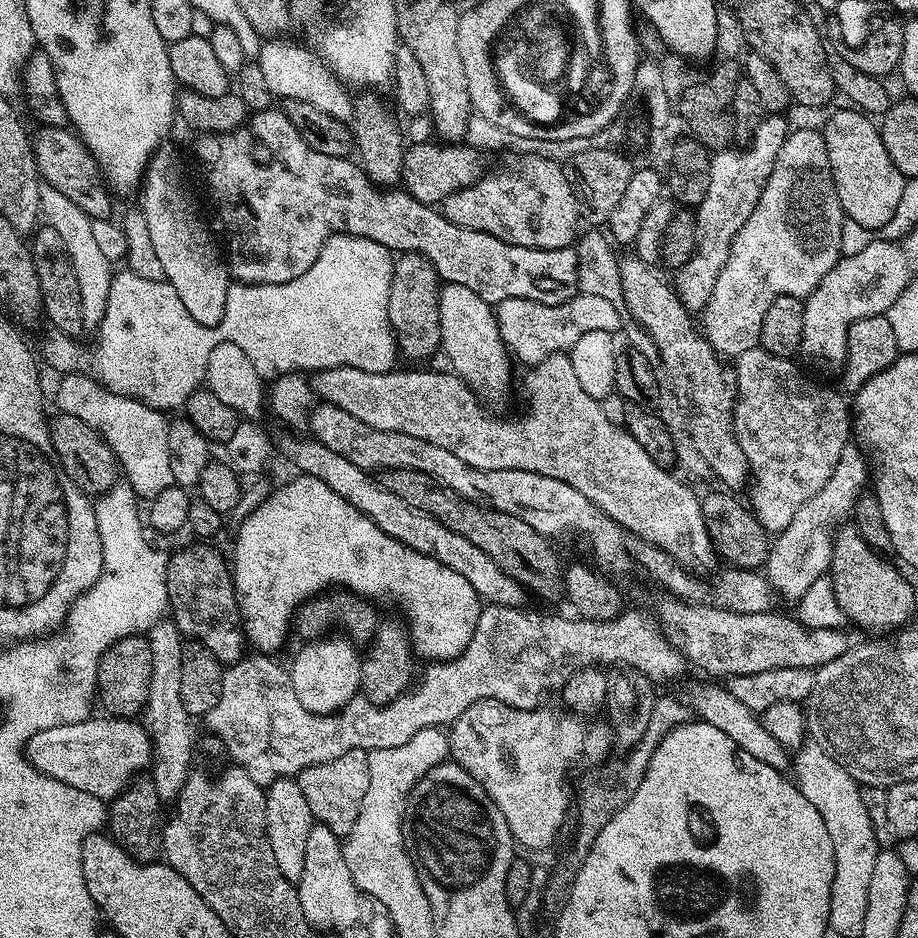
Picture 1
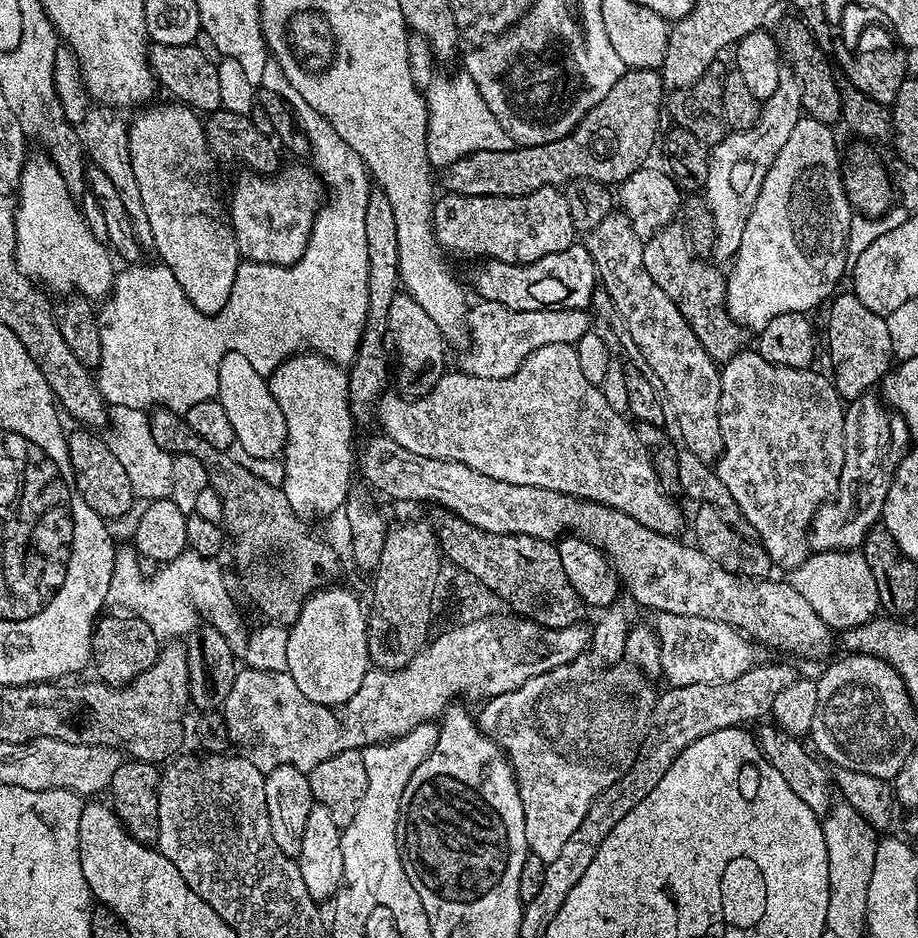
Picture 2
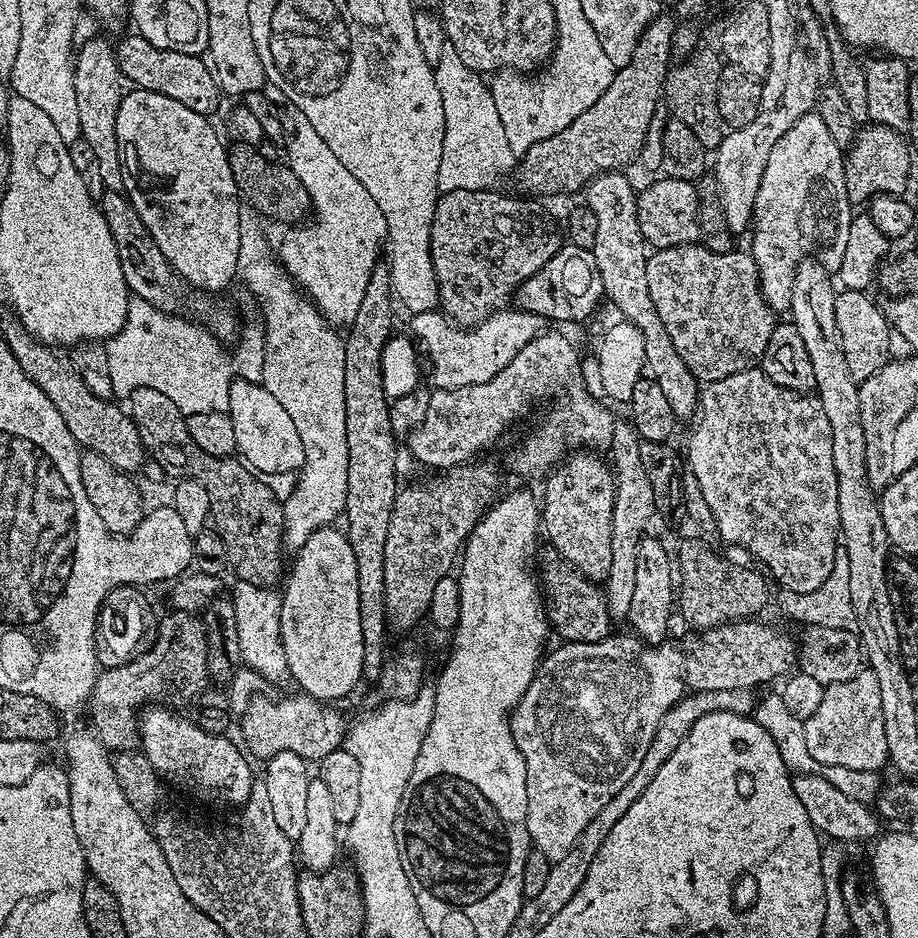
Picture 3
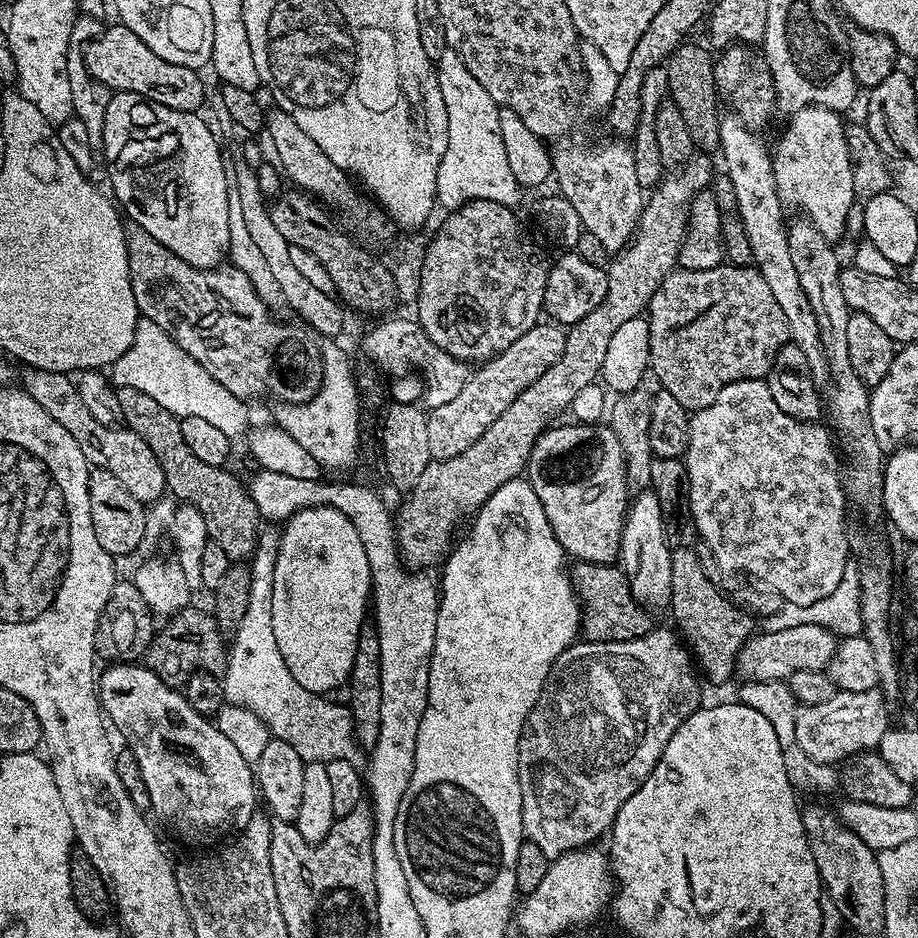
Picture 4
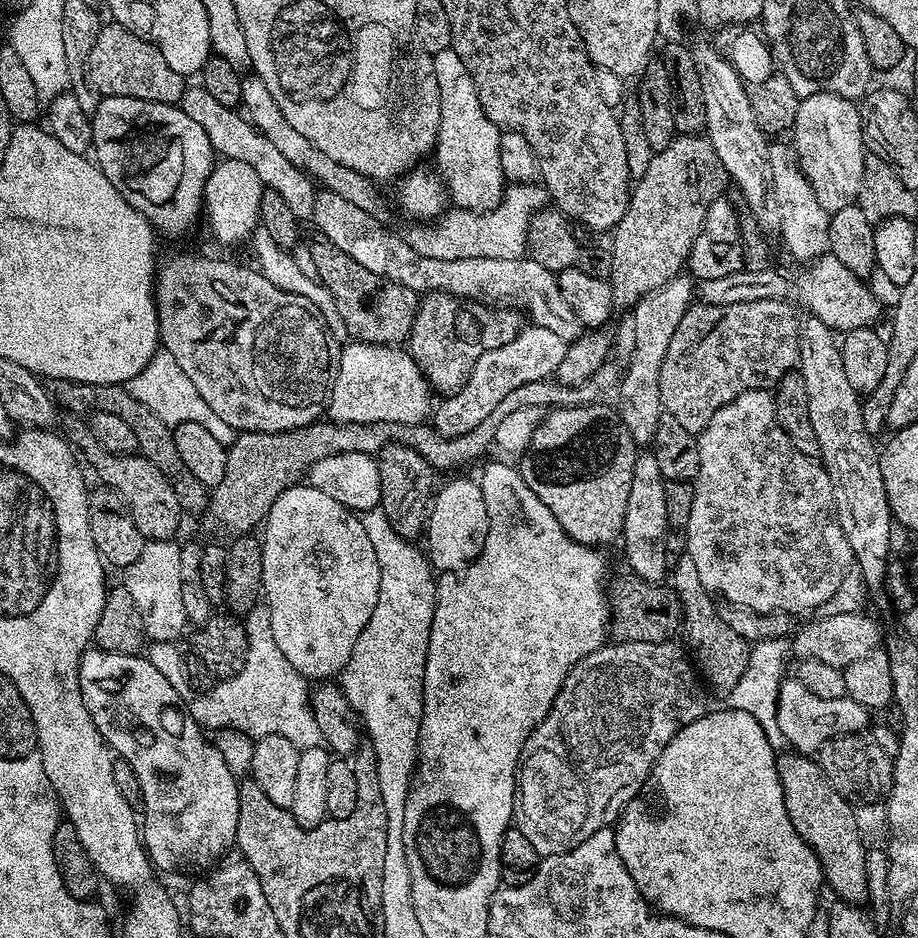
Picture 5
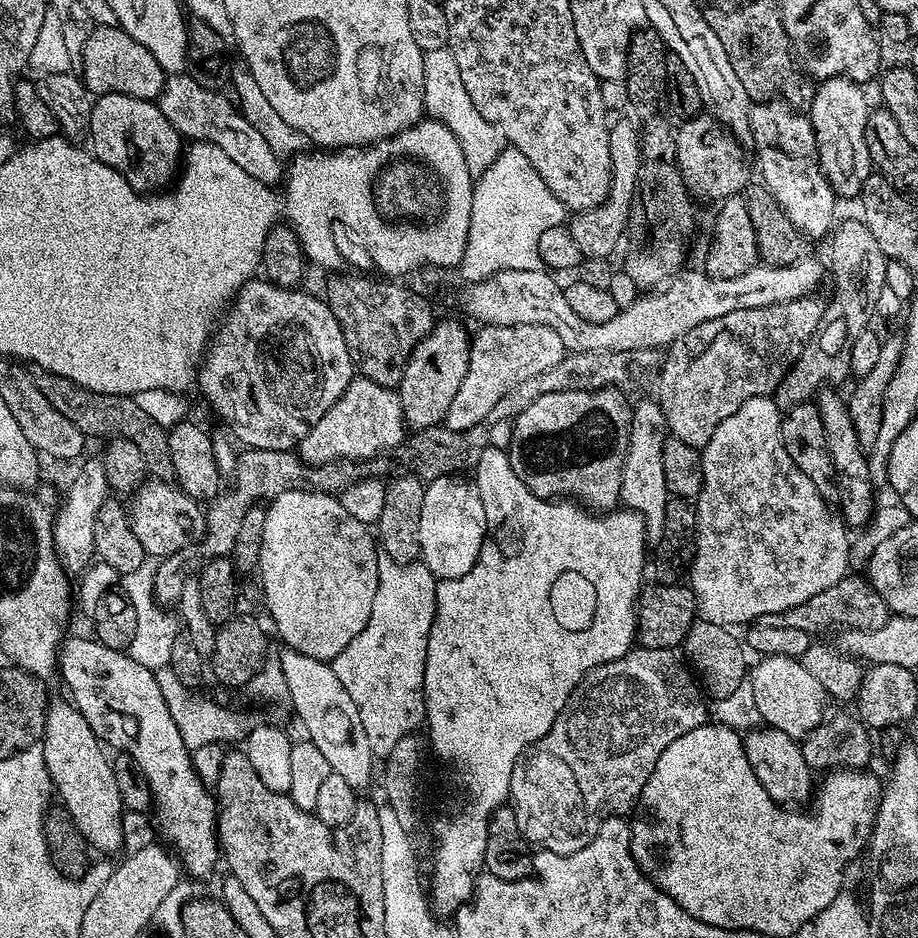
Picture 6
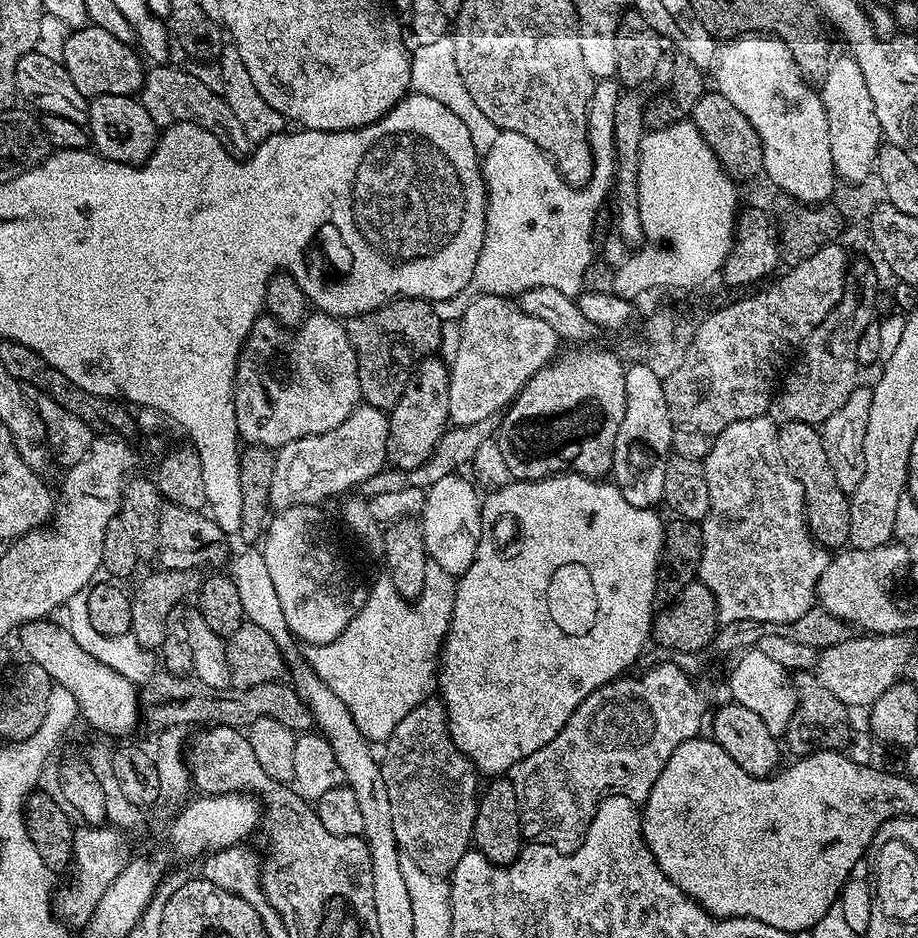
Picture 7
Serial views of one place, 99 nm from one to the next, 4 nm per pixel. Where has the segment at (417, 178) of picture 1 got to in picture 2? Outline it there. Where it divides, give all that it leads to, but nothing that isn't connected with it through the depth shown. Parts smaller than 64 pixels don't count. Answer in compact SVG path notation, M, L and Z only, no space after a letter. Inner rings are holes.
M638 68L635 70L625 71L622 78L618 78L618 82L614 82L614 87L610 90L610 94L606 94L606 98L598 102L598 106L594 106L594 110L590 110L578 122L578 126L569 128L564 136L557 137L554 141L548 141L545 144L530 145L528 147L513 146L510 150L478 150L469 156L463 156L460 160L448 165L443 169L442 176L444 176L443 191L448 194L455 194L458 196L521 196L522 194L530 194L539 188L551 188L553 186L567 186L573 180L597 180L600 184L605 186L619 186L623 184L626 178L630 178L630 174L634 174L634 170L645 167L649 163L648 155L652 152L652 147L657 147L658 132L656 136L656 127L660 124L660 112L662 116L662 109L666 104L666 89L659 71L655 68Z

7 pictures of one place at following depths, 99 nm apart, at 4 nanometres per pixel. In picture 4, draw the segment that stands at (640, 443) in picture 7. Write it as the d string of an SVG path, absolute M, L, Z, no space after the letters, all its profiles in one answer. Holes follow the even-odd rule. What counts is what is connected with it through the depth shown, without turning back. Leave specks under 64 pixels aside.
M640 490L631 497L620 539L619 567L628 578L628 585L637 602L649 610L664 608L671 602L670 566L673 549L666 530L662 506L650 490Z

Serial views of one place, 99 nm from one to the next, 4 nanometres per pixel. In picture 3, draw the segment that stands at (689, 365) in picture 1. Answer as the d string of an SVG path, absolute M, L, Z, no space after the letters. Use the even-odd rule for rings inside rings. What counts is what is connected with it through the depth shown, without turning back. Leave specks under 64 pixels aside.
M623 171L603 172L600 176L595 176L587 186L586 207L598 218L598 235L594 237L594 246L590 251L598 266L598 274L602 274L605 297L609 301L612 299L613 306L621 312L619 315L625 321L641 331L645 342L645 365L651 379L662 386L662 394L666 394L670 410L674 410L676 417L692 418L698 412L701 389L696 375L686 366L686 362L682 362L678 350L674 350L674 342L670 342L670 334L666 334L666 326L662 326L654 310L654 302L646 286L649 253L646 251L642 230L638 226L638 192L635 187L632 189L631 182L624 175Z

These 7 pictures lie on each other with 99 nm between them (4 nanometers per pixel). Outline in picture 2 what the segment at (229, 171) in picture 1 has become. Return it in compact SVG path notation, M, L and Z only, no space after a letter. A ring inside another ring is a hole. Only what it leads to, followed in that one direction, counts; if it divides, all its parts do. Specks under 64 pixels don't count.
M300 162L292 163L296 164L289 168L281 167L275 174L240 174L244 176L236 180L232 204L230 200L230 219L236 245L244 260L252 260L256 264L293 264L302 258L306 250L316 213L320 211L326 196L326 188L311 167L303 168ZM583 243L571 244L566 250L558 250L558 254L546 254L546 258L538 258L529 264L511 264L501 260L485 259L472 272L472 284L476 287L477 297L490 302L502 302L510 310L546 310L547 308L583 308L587 309L592 296L598 289L596 264L590 258L587 247Z

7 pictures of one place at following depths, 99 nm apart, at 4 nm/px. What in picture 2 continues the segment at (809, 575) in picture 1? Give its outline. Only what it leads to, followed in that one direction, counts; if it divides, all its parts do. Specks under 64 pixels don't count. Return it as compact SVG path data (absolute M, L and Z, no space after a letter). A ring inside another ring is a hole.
M875 391L862 394L845 407L842 478L836 495L814 514L809 527L808 543L815 551L859 549L868 532L883 517L886 494L890 494L892 478L896 475L888 456L892 446L892 420L899 416Z

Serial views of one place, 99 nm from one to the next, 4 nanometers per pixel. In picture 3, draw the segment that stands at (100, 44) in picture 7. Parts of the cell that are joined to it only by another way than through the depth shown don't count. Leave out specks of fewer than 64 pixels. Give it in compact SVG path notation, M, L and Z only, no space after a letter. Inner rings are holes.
M131 34L119 45L115 45L116 65L120 68L121 77L129 85L145 88L158 94L166 94L166 98L174 98L174 102L182 102L189 110L211 117L212 111L222 100L220 84L212 71L209 61L199 56L178 54L178 50L162 50L139 34Z

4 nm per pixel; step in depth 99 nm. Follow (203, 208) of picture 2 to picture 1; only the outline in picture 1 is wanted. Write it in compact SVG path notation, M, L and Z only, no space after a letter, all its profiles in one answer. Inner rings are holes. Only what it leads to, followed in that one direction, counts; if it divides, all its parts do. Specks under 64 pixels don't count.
M165 150L157 151L151 162L148 164L148 171L144 173L142 181L142 193L144 197L138 200L138 207L144 211L146 227L150 230L150 243L162 261L164 279L182 298L182 306L190 310L190 318L207 328L215 328L222 322L222 314L226 310L226 294L230 283L230 273L225 257L222 255L222 248L216 245L210 229L204 225L202 217L196 213L194 205L188 201L188 196L183 192L184 184L180 181L180 168L176 160Z

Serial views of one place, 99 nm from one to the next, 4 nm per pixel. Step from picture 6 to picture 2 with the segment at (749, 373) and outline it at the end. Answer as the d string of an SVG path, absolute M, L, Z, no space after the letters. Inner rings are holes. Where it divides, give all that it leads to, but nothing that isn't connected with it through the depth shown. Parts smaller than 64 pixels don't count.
M673 222L665 228L659 228L649 240L645 240L642 262L646 262L646 274L650 274L650 278L654 278L659 288L670 297L670 302L678 306L682 318L686 318L698 342L702 342L706 354L710 354L712 360L723 362L745 351L746 329L730 318L728 307L724 304L725 273L720 273L715 263L693 253L683 223Z

